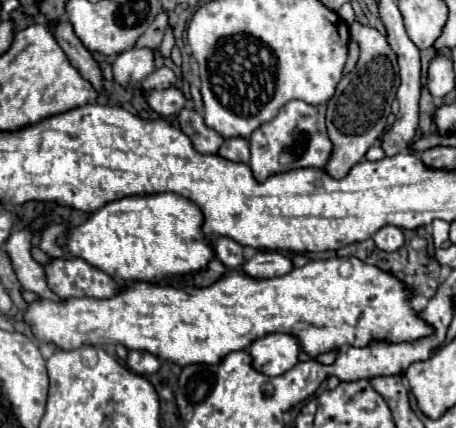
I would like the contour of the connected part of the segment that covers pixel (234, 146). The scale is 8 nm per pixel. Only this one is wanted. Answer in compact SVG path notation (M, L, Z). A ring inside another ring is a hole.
M229 137L219 149L221 157L227 157L229 161L249 163L249 143L243 137Z

